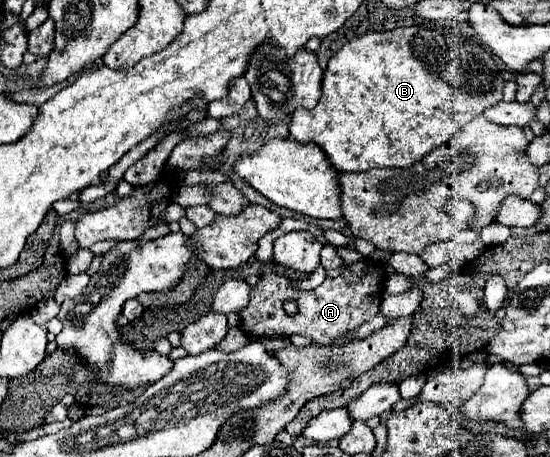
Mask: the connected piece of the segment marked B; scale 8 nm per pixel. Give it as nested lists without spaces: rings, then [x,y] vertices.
[[[438,22],[396,28],[390,32],[368,32],[346,42],[328,60],[320,102],[312,110],[298,108],[292,114],[290,136],[300,144],[318,144],[332,166],[340,172],[410,168],[414,162],[422,160],[442,142],[460,132],[474,116],[502,100],[502,70],[500,60],[476,38]]]

